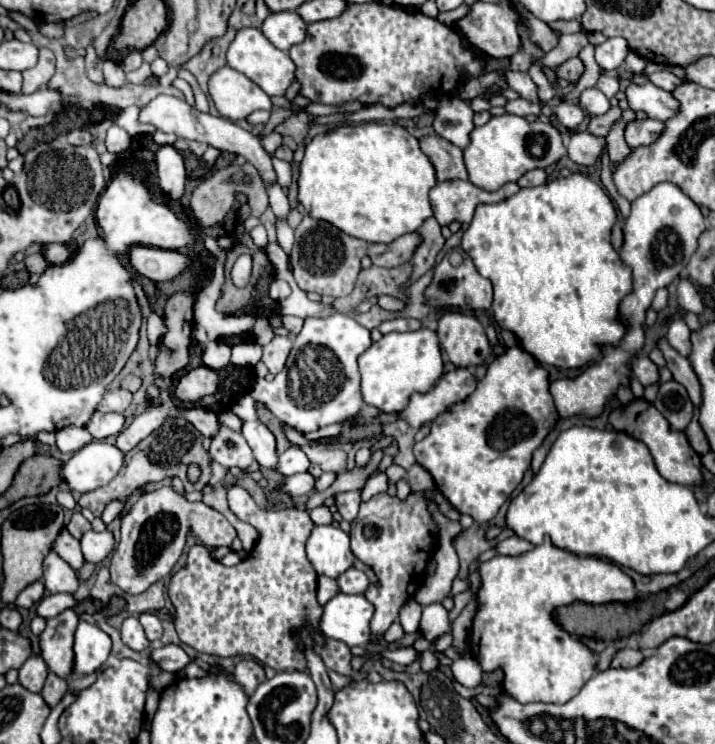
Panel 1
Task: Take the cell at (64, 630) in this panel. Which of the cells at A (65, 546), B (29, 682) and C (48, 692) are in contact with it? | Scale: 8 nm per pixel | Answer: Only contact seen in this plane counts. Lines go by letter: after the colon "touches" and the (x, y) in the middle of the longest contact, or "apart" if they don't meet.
A: apart
B: touches (45, 662)
C: touches (57, 674)

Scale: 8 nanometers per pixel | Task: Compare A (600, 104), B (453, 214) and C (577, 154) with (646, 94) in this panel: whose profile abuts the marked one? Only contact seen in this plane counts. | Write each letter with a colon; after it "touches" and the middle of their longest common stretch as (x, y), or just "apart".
A: apart
B: apart
C: apart

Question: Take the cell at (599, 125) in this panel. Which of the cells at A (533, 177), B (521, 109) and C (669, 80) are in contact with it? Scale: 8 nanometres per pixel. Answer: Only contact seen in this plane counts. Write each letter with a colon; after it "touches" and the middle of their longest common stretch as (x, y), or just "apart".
A: apart
B: apart
C: apart

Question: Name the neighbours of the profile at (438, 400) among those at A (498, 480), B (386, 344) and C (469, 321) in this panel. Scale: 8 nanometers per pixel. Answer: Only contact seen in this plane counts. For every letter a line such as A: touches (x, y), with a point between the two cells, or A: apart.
A: touches (455, 405)
B: touches (419, 392)
C: touches (464, 367)

